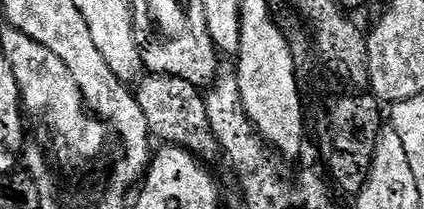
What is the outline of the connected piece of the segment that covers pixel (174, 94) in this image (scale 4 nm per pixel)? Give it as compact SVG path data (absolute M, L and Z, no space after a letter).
M156 72L148 73L139 83L139 107L141 112L145 112L147 127L158 141L160 138L160 143L182 146L200 159L211 158L215 152L217 154L216 139L210 128L204 97L201 92L199 94L200 87L194 81L167 72Z

